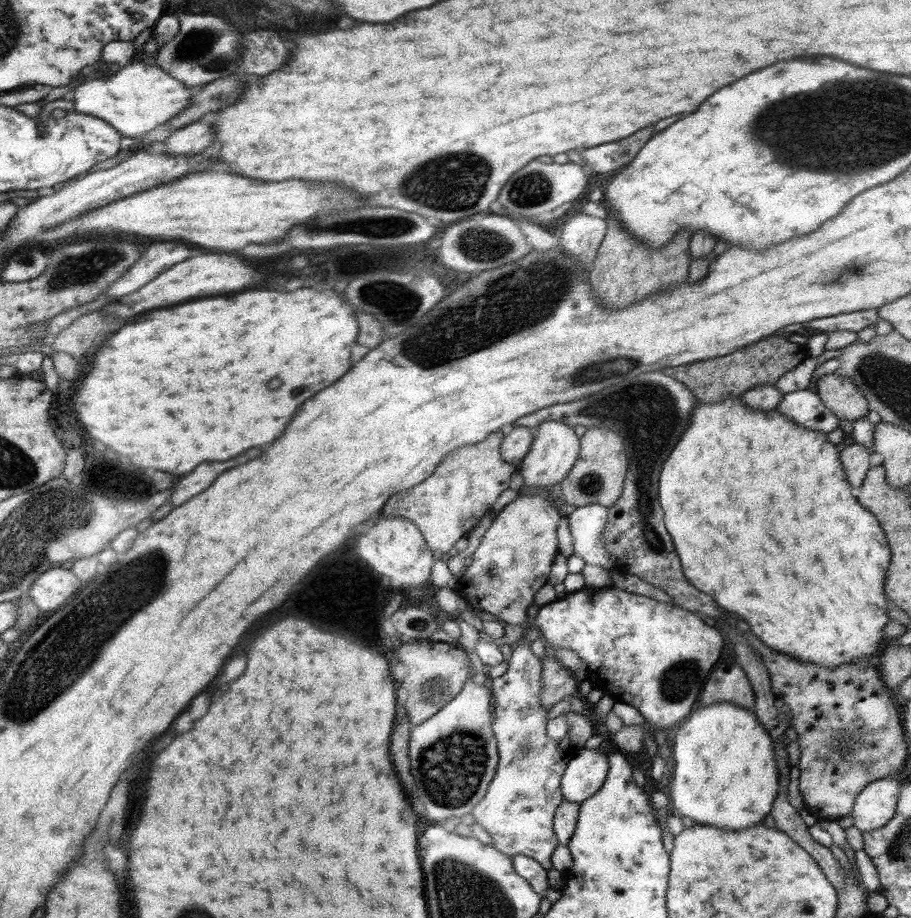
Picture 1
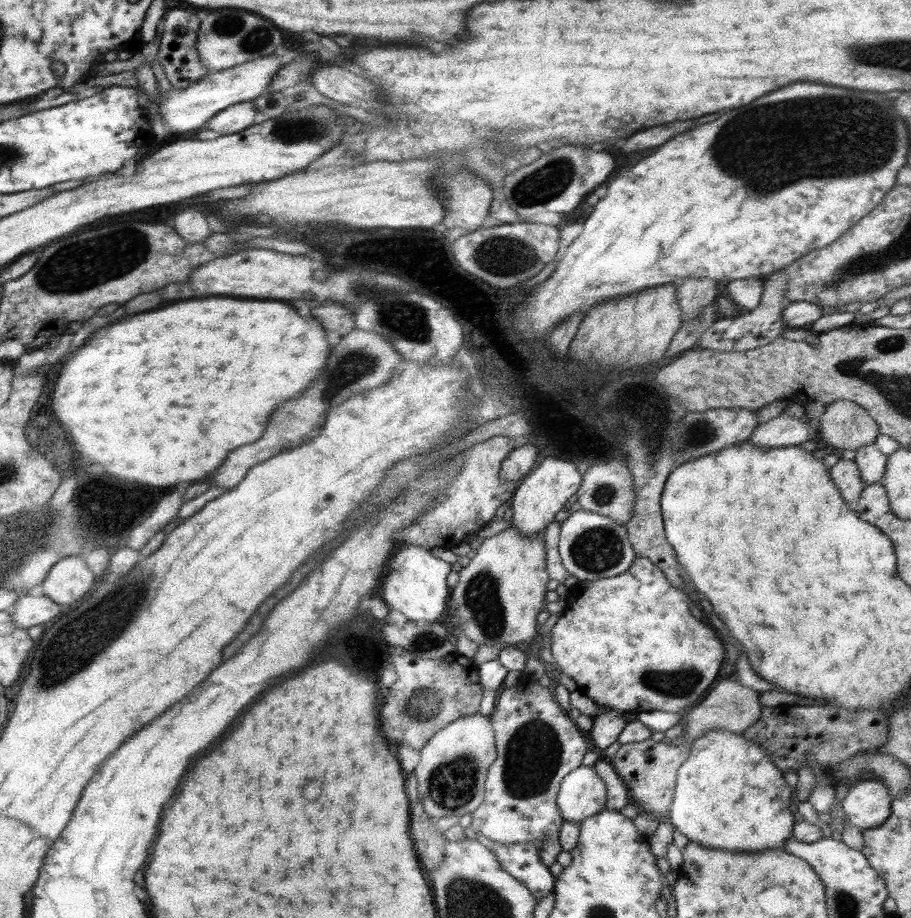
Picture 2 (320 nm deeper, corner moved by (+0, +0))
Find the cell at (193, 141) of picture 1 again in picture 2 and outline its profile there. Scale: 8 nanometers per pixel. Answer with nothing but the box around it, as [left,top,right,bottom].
[205,103,257,134]

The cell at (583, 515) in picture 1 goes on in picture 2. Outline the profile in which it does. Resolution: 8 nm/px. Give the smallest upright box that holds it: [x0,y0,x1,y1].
[559,506,637,581]

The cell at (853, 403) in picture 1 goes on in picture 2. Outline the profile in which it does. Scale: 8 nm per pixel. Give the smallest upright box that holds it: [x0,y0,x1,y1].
[818,400,879,453]

